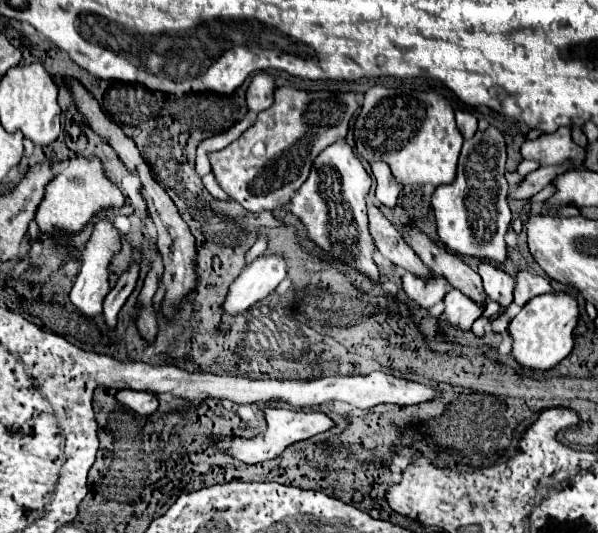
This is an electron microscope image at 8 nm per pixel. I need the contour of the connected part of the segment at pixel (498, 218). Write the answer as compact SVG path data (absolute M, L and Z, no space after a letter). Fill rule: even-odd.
M496 126L478 130L472 138L464 140L458 162L458 174L454 182L440 184L432 194L438 236L448 250L456 254L476 256L480 260L490 260L494 264L506 260L504 234L510 226L512 214L508 208L510 186L504 174L506 174L506 140Z

